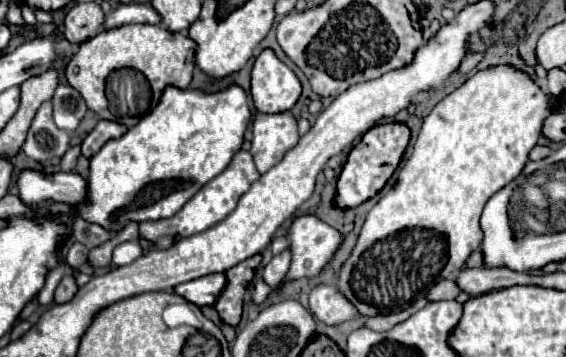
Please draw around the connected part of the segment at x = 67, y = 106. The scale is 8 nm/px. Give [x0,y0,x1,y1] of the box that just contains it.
[51,83,87,131]

